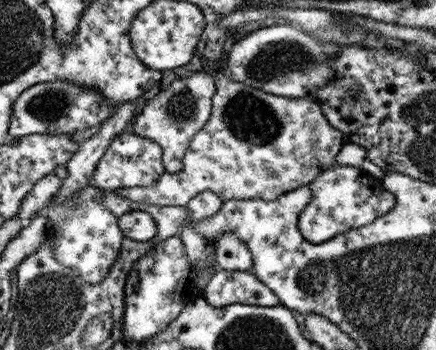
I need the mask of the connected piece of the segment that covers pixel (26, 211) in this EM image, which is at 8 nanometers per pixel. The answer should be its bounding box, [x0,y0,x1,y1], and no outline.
[18,173,62,225]

